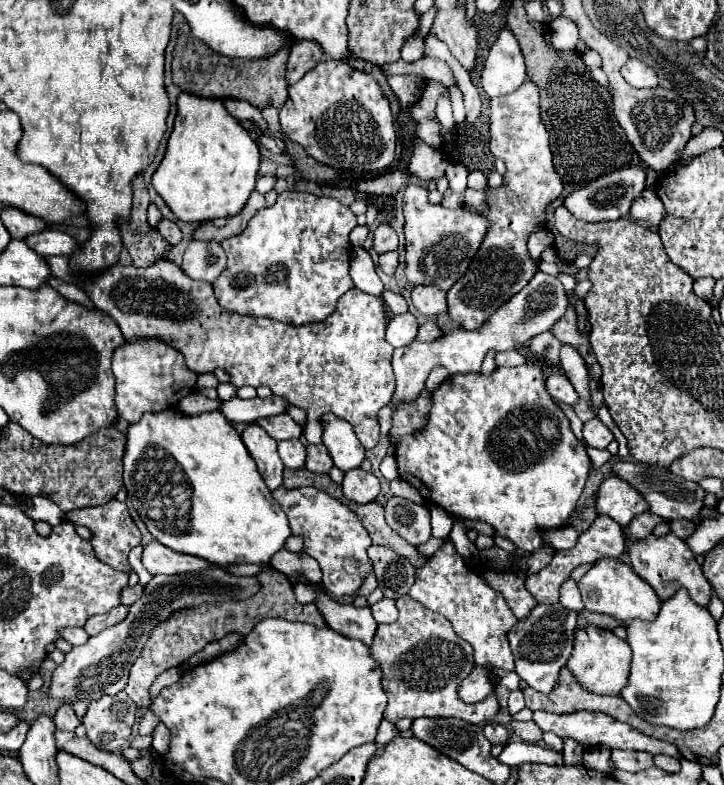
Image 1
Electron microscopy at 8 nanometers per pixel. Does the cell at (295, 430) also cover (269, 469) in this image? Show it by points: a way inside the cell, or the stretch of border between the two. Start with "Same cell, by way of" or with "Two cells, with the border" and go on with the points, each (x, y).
Two cells, with the border (254, 423), (263, 427), (263, 430), (272, 439), (278, 441)

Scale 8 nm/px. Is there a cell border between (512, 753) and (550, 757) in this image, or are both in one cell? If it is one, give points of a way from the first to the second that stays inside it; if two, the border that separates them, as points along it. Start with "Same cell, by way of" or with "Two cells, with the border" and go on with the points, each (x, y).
Same cell, by way of (531, 752)

